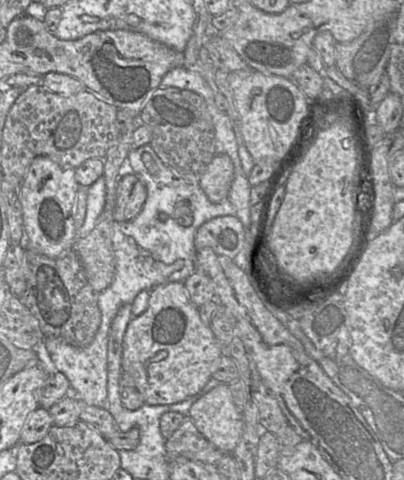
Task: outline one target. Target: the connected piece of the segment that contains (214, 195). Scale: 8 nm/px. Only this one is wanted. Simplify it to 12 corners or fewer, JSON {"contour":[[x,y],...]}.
{"contour":[[216,154],[199,184],[212,203],[228,198],[231,158]]}

